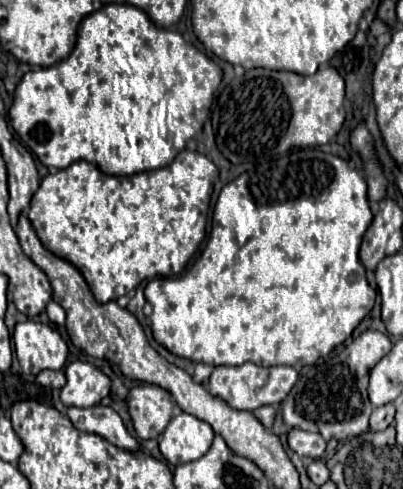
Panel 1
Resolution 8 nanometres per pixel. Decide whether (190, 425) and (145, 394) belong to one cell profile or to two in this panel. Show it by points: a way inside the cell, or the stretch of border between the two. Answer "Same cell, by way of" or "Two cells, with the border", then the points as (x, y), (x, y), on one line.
Two cells, with the border (157, 439), (163, 434), (163, 431), (165, 431), (165, 429), (167, 428), (169, 421), (172, 419), (172, 416), (174, 416), (176, 413)

